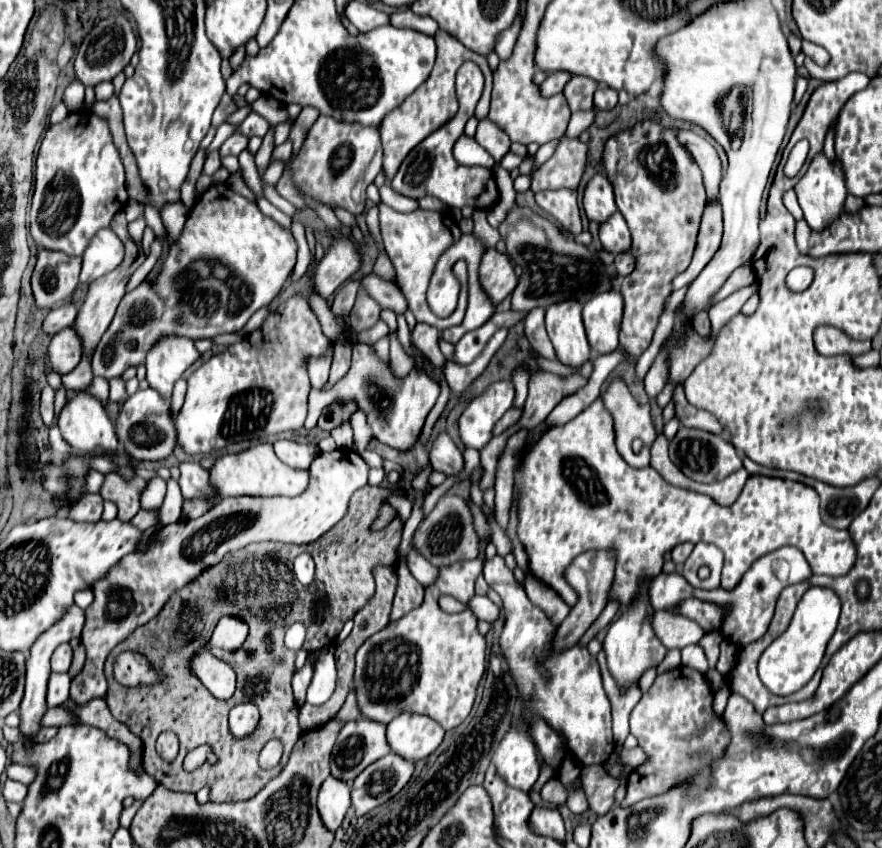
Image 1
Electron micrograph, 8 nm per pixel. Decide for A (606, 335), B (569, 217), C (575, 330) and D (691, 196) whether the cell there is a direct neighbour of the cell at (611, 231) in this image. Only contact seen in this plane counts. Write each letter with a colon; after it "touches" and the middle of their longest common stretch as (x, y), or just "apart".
A: apart
B: apart
C: apart
D: touches (628, 229)

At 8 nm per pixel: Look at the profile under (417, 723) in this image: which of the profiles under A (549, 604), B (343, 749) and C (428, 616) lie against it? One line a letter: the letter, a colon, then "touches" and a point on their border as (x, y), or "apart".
A: apart
B: touches (386, 739)
C: touches (419, 714)

